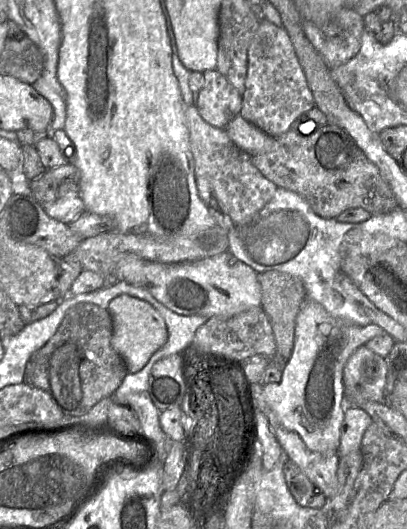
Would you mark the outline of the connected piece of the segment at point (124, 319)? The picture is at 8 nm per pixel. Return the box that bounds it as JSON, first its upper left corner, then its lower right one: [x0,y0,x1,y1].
[108,295,168,373]

